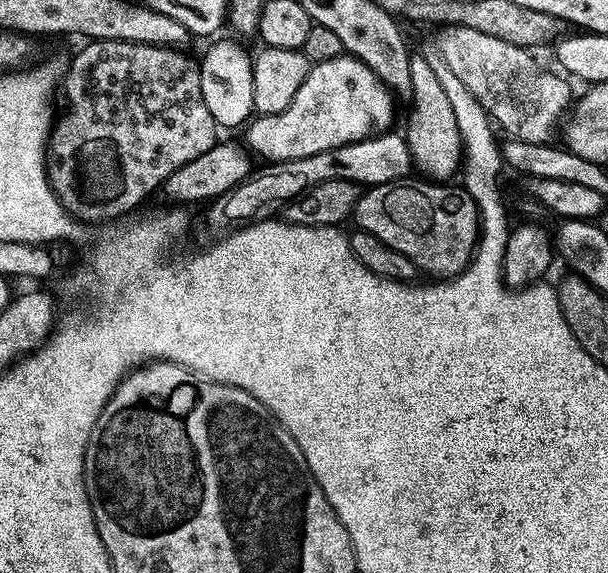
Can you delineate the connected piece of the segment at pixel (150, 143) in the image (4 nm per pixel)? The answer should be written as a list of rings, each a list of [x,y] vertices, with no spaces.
[[[91,40],[74,57],[70,69],[65,70],[60,82],[61,96],[66,96],[66,106],[60,109],[57,114],[54,127],[50,131],[50,139],[46,142],[46,176],[50,179],[50,186],[58,202],[66,208],[66,212],[79,223],[85,221],[106,221],[102,223],[114,223],[119,219],[125,218],[149,193],[154,193],[165,186],[168,175],[184,163],[196,159],[196,155],[204,155],[213,147],[220,137],[219,126],[214,124],[212,115],[208,107],[204,107],[204,95],[200,91],[200,71],[199,62],[190,57],[185,57],[185,52],[179,51],[174,47],[164,45],[141,45],[131,41],[96,41]]]

